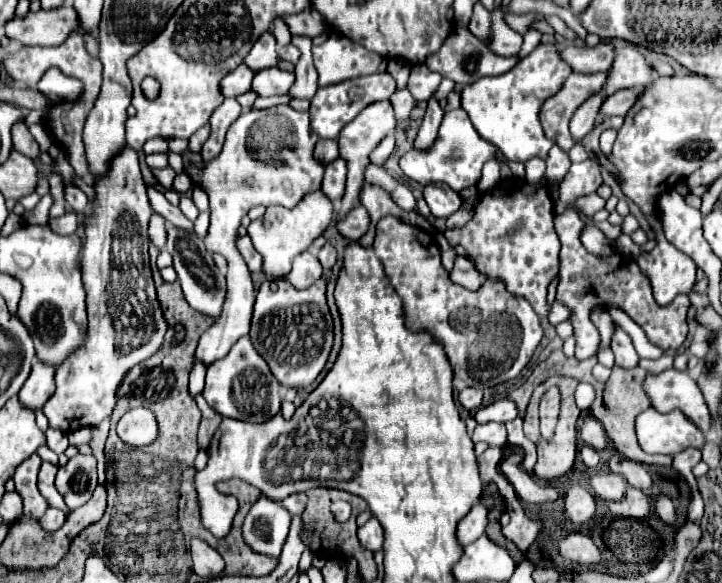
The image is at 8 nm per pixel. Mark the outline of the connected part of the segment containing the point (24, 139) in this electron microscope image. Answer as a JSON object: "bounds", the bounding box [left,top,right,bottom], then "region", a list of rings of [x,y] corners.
{"bounds":[13,123,41,165],"region":[[[17,123],[17,125],[13,127],[13,145],[15,145],[15,149],[17,149],[19,153],[27,155],[27,157],[33,159],[37,165],[41,163],[41,161],[39,161],[39,153],[41,153],[39,143],[33,139],[33,135],[29,133],[29,129],[27,129],[25,123]]]}

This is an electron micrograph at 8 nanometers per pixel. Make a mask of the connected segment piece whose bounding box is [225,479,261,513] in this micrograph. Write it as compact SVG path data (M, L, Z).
M241 479L239 481L225 481L225 485L227 485L227 493L235 493L239 497L239 503L241 503L239 511L249 513L249 507L261 497L261 491L257 491L257 487L249 485L249 483L241 483Z

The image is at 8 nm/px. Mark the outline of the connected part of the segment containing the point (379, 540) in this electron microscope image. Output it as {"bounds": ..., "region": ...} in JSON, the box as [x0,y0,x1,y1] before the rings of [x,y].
{"bounds":[357,517,383,553],"region":[[[371,517],[363,527],[359,527],[357,535],[359,535],[361,545],[367,551],[377,553],[377,551],[383,549],[383,527],[381,527],[381,523],[375,517]]]}

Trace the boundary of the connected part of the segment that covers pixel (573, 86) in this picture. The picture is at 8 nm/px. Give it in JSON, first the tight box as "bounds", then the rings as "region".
{"bounds":[541,71,607,153],"region":[[[607,71],[597,73],[597,75],[577,75],[573,73],[563,89],[549,97],[541,109],[541,125],[545,131],[545,137],[551,139],[555,145],[559,145],[565,153],[575,145],[569,133],[569,119],[573,117],[575,109],[589,99],[591,95],[595,95],[597,91],[601,91],[601,87],[607,81]]]}

